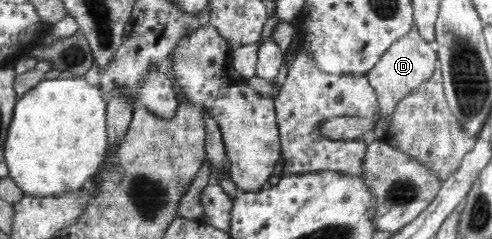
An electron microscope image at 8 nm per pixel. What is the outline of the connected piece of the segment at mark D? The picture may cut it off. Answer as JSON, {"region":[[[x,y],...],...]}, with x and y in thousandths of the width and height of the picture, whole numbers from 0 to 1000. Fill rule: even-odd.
{"region":[[[839,105],[833,138],[803,172],[787,218],[766,255],[766,268],[744,310],[748,339],[764,381],[772,439],[770,506],[778,531],[797,523],[797,473],[805,448],[852,368],[864,339],[870,339],[886,289],[888,230],[874,205],[870,172],[862,172],[852,121]]]}

